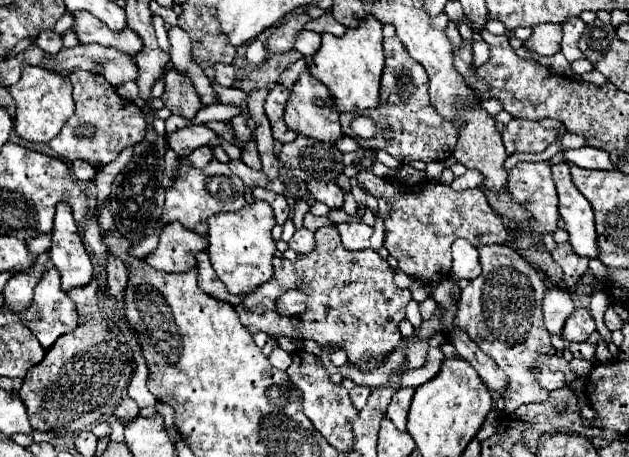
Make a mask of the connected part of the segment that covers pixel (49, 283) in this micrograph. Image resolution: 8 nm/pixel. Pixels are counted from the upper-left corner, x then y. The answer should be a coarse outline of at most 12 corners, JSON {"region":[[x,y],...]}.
{"region":[[48,268],[24,326],[48,350],[78,326],[76,306]]}

